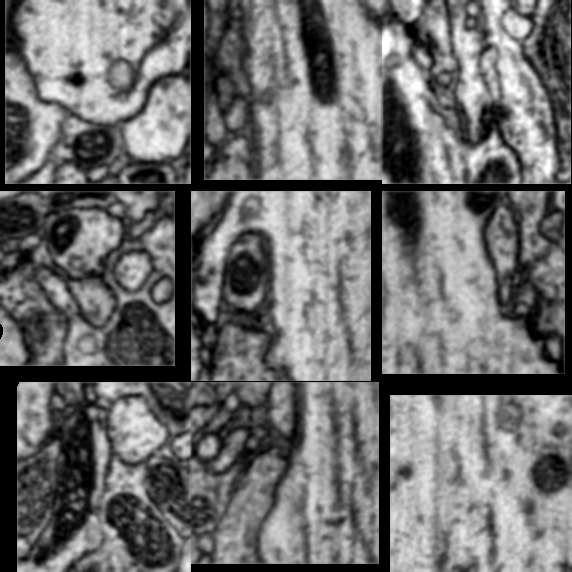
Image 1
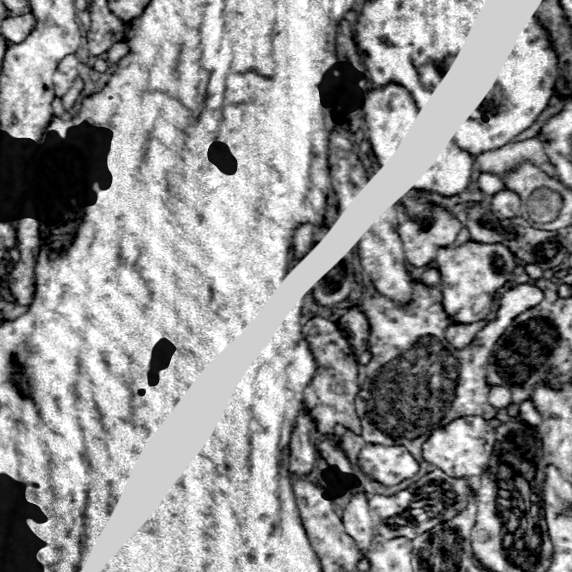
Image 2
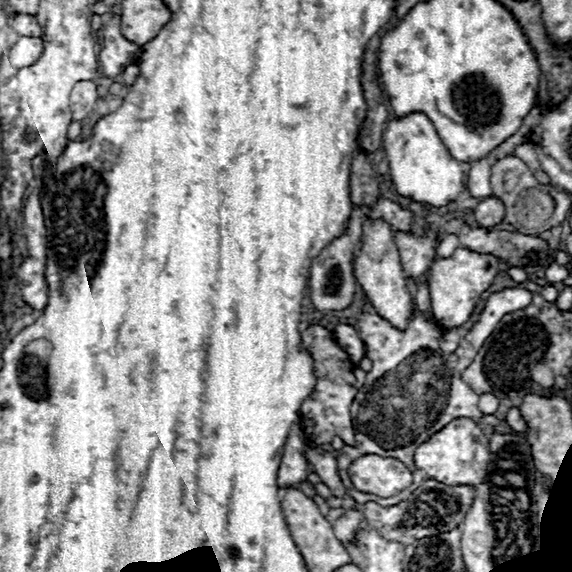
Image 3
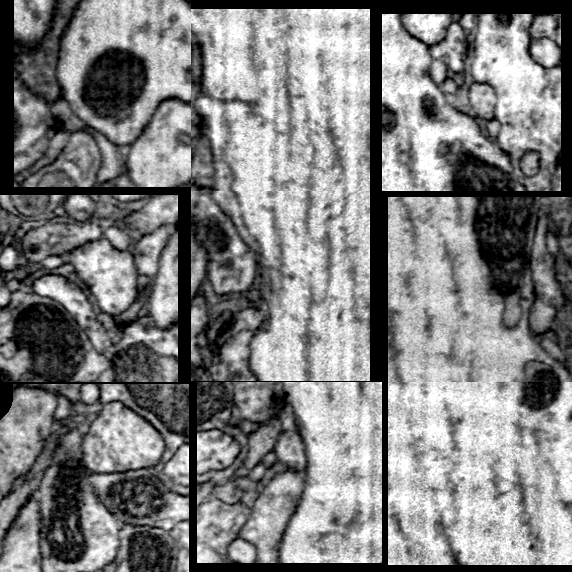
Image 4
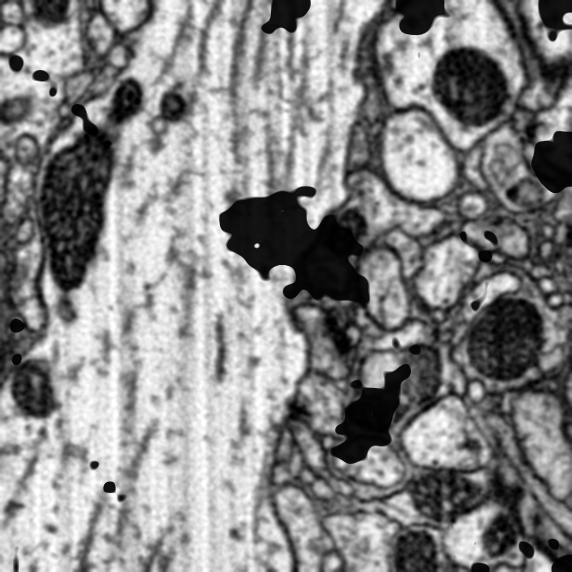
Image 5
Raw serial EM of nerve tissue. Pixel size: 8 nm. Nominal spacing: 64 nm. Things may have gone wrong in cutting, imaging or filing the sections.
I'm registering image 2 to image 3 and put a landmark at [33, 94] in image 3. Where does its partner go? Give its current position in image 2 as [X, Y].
[16, 70]

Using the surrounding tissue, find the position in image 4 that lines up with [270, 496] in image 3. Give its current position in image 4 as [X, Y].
[312, 471]

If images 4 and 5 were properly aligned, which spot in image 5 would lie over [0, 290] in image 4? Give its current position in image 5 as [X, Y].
[557, 286]

